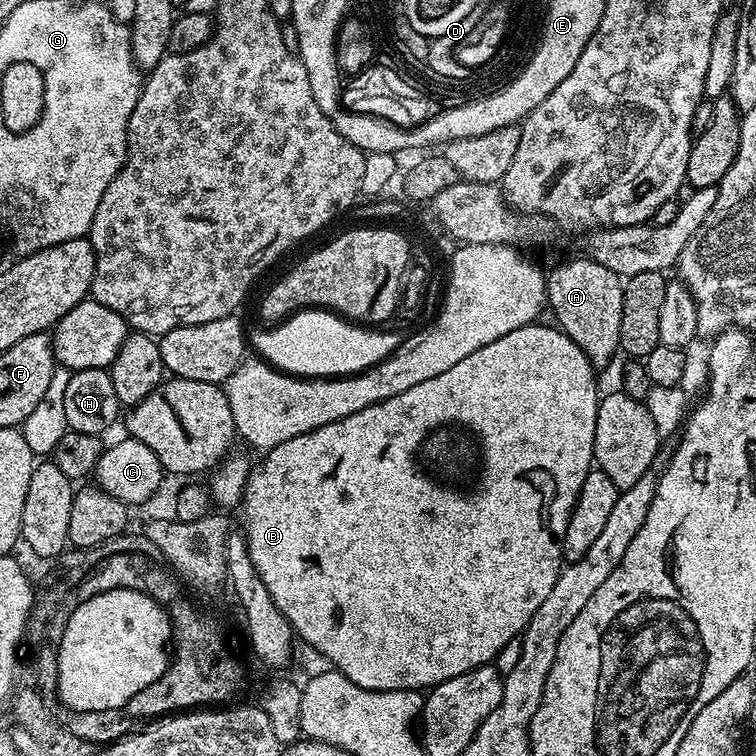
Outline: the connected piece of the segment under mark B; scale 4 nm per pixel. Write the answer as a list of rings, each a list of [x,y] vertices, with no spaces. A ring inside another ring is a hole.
[[[530,323],[518,330],[510,330],[502,338],[490,342],[490,346],[482,346],[482,350],[474,350],[474,354],[462,358],[462,362],[450,366],[450,370],[438,374],[438,378],[429,378],[419,386],[406,390],[406,394],[394,394],[394,398],[386,398],[386,402],[378,402],[366,406],[366,410],[358,410],[346,418],[338,418],[338,422],[330,422],[326,426],[318,426],[318,430],[310,430],[306,434],[298,434],[298,438],[290,438],[290,442],[282,442],[282,446],[274,446],[263,453],[264,461],[253,467],[248,473],[248,481],[244,487],[244,525],[242,531],[244,539],[248,542],[250,558],[254,562],[254,570],[266,582],[266,590],[270,590],[270,598],[274,598],[274,606],[282,610],[284,617],[290,622],[293,633],[300,636],[316,652],[321,652],[328,664],[334,666],[337,672],[342,673],[350,680],[364,687],[368,691],[396,691],[406,689],[431,690],[437,684],[446,682],[450,678],[458,678],[458,674],[466,674],[483,664],[491,664],[496,655],[506,646],[506,642],[517,639],[523,633],[525,626],[534,618],[538,606],[546,602],[550,590],[554,590],[554,582],[558,582],[562,557],[564,554],[564,535],[570,514],[576,505],[578,494],[582,490],[582,482],[586,482],[586,474],[593,471],[594,461],[594,430],[596,429],[596,415],[598,414],[598,391],[596,392],[597,369],[582,354],[578,345],[560,331],[559,327],[551,323]]]

